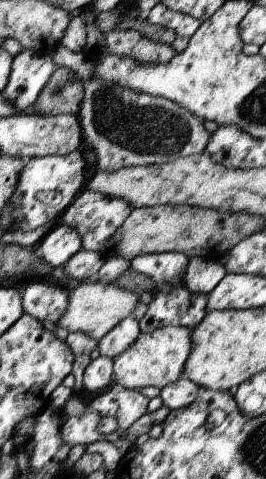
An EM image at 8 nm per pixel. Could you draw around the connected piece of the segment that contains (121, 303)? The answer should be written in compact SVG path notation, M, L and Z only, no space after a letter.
M85 281L70 288L69 307L63 313L63 317L57 321L56 326L67 329L69 334L79 331L89 335L91 339L100 340L107 335L119 321L127 319L129 315L134 315L137 305L141 303L141 294L123 289L114 283Z

